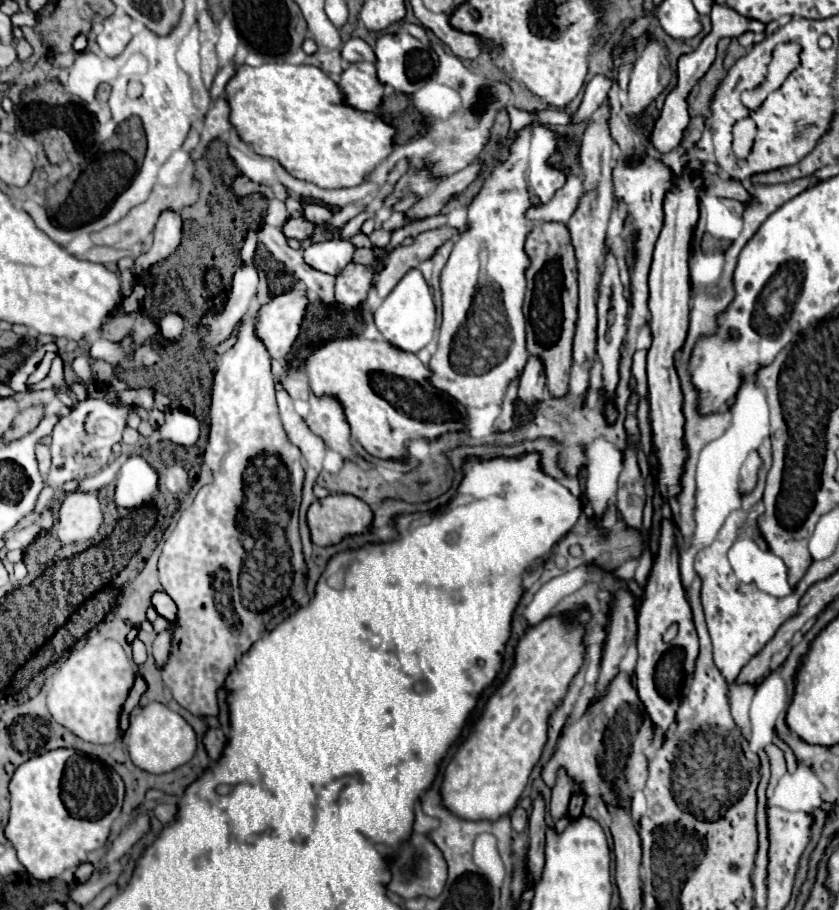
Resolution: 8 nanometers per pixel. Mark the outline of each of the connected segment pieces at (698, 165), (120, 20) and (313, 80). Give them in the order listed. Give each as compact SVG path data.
M698 158L686 160L682 172L674 176L672 190L664 198L664 228L656 242L654 262L648 278L650 286L650 330L652 348L648 350L648 396L650 396L650 428L652 446L658 458L658 482L666 484L666 498L680 494L684 464L688 460L684 442L684 414L682 414L682 388L678 372L674 368L674 354L684 346L688 332L688 312L690 312L690 276L688 260L692 248L692 234L698 222L698 202L700 190L704 190L704 180L700 176L704 162Z
M114 12L110 18L104 20L104 28L98 34L98 46L108 56L120 56L126 44L132 40L130 32L132 18L126 12Z
M268 62L262 66L240 66L226 86L230 122L240 138L260 156L276 158L294 178L312 182L320 188L350 188L372 176L376 166L394 152L394 126L386 124L376 112L360 112L344 102L338 84L316 66L294 66L288 62Z

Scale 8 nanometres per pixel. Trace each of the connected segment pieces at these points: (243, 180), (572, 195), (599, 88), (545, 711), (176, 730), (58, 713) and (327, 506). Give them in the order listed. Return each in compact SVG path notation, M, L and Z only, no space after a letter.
M240 173L231 186L232 192L237 196L244 194L260 193L263 196L272 195L272 192L267 187L248 180L244 173Z
M574 174L568 178L564 188L560 188L554 198L544 206L534 206L528 210L528 218L532 222L544 218L550 222L568 222L572 212L578 208L580 198L584 196L584 180L582 174Z
M606 74L594 76L594 78L586 84L586 94L584 94L584 100L582 100L578 112L574 114L574 122L586 120L586 118L600 106L600 102L608 96L612 84L614 84L614 80L612 80L610 76L606 76Z
M586 610L580 612L580 624L570 628L558 616L546 618L520 638L514 648L512 670L488 698L478 722L444 770L440 796L444 808L452 814L478 822L498 820L516 808L546 744L548 716L562 702L572 676L582 666L582 624L588 620L590 614Z
M150 702L130 722L128 752L130 752L132 762L150 774L172 772L174 768L184 766L186 762L192 760L192 756L196 752L196 732L178 712L172 712L168 706L164 706L160 702Z
M114 640L72 650L52 680L48 710L58 724L74 732L78 738L92 744L112 744L120 734L120 710L128 698L134 678L136 672L132 662L124 648Z
M332 494L316 500L308 510L308 524L312 542L318 546L332 546L346 536L364 534L372 526L372 510L366 502L346 494Z

